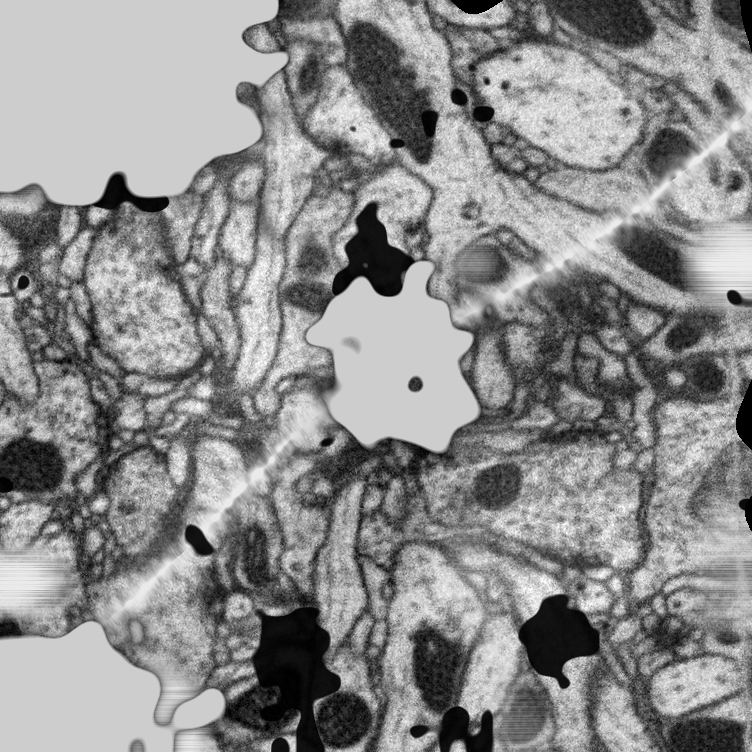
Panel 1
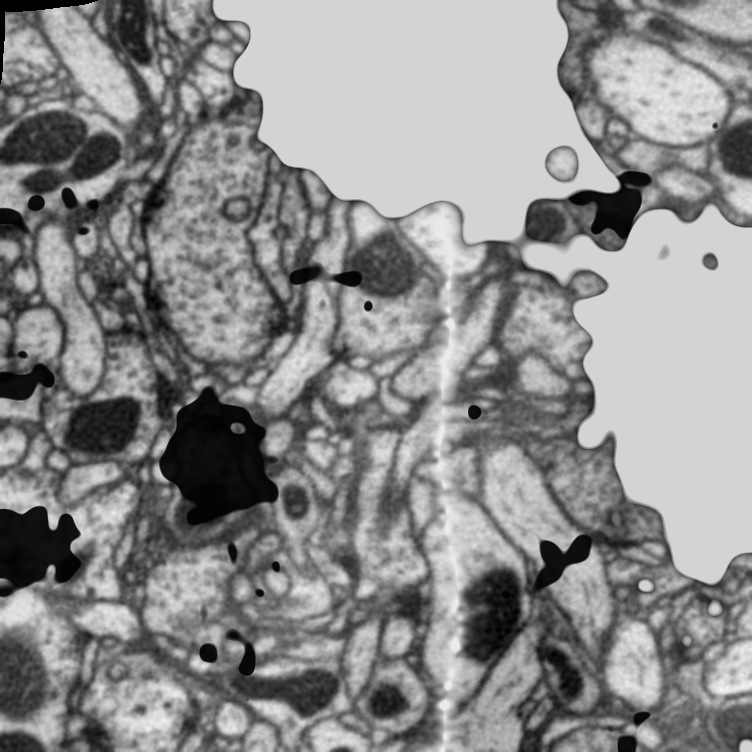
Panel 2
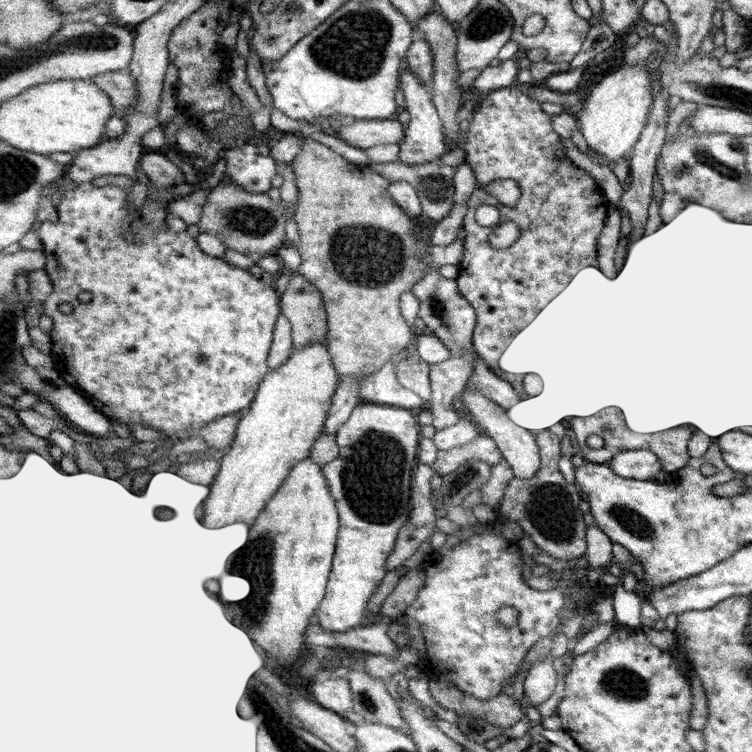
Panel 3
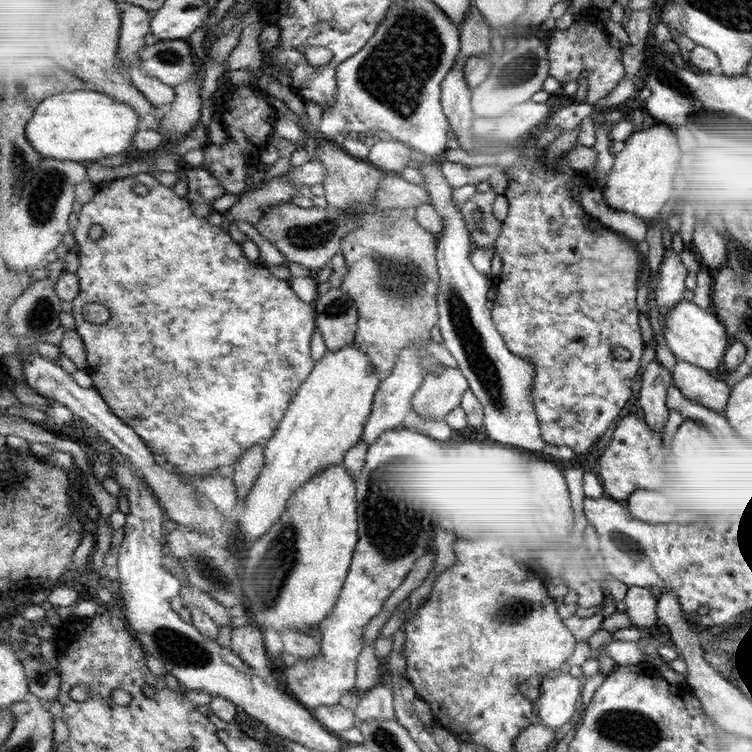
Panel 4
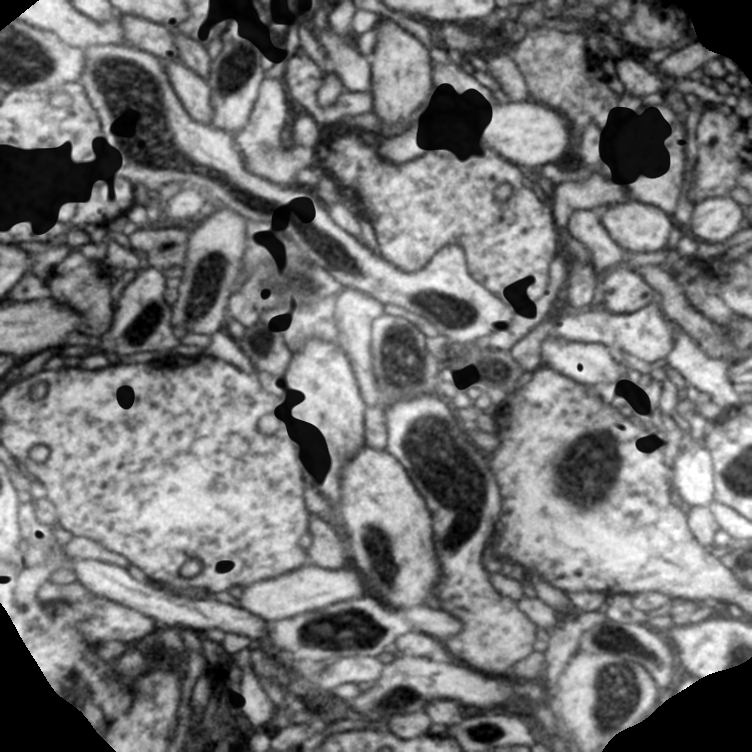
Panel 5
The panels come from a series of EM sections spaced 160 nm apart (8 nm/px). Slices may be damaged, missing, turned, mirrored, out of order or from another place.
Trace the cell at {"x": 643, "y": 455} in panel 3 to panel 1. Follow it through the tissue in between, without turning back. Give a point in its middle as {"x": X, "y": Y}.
{"x": 20, "y": 526}

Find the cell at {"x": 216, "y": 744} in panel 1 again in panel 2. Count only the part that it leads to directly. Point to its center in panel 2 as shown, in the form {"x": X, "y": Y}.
{"x": 232, "y": 720}

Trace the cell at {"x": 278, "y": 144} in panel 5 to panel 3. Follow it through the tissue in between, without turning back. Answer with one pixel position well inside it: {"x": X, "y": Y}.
{"x": 494, "y": 78}

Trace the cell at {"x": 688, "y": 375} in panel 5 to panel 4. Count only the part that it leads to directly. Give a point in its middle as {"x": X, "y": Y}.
{"x": 641, "y": 603}

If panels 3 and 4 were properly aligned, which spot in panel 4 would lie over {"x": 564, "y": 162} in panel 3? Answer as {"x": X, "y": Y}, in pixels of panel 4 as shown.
{"x": 604, "y": 200}

